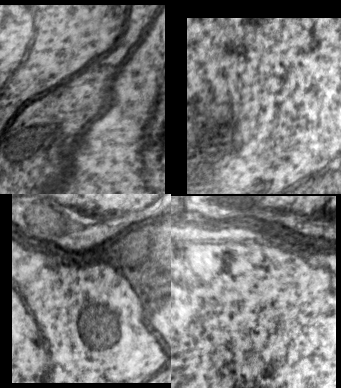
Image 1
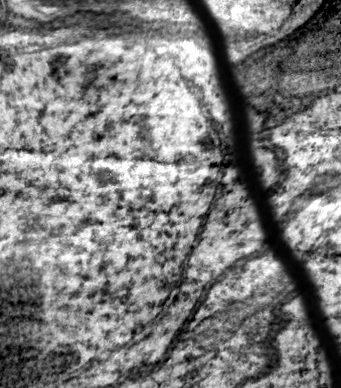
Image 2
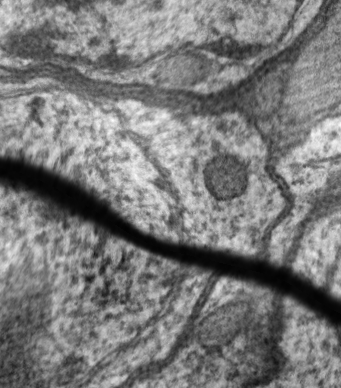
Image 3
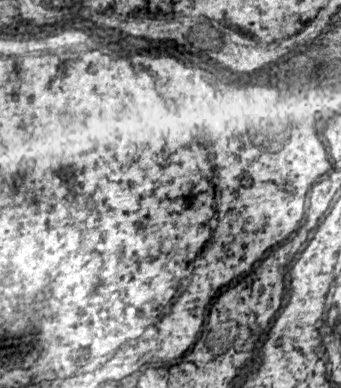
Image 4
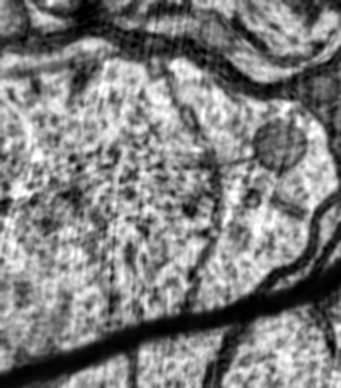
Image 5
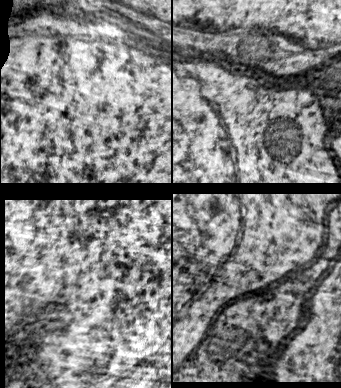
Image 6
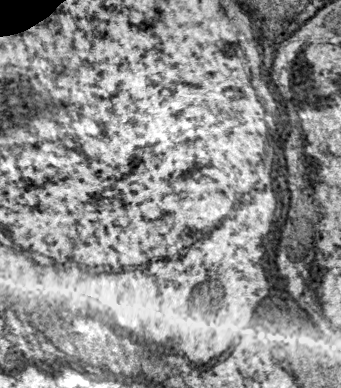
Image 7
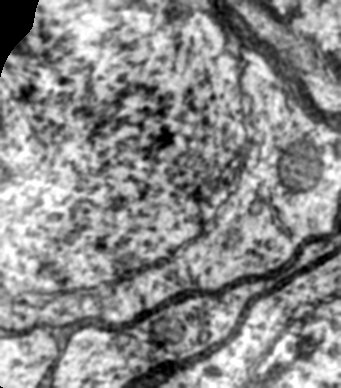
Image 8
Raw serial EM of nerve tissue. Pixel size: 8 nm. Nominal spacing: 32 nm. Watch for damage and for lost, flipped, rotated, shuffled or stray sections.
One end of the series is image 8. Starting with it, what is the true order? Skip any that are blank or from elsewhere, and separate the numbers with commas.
8, 5, 4, 6, 1, 3, 2, 7

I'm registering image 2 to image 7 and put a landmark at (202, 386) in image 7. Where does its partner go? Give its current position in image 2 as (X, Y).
(300, 182)

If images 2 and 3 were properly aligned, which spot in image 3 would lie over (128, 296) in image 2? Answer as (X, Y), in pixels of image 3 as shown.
(128, 295)

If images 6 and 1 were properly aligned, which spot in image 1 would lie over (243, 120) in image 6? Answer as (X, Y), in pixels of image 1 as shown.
(51, 305)

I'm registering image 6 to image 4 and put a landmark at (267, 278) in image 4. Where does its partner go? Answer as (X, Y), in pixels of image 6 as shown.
(284, 300)

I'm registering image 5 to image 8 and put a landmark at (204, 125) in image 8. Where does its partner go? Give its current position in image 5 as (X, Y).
(154, 154)

